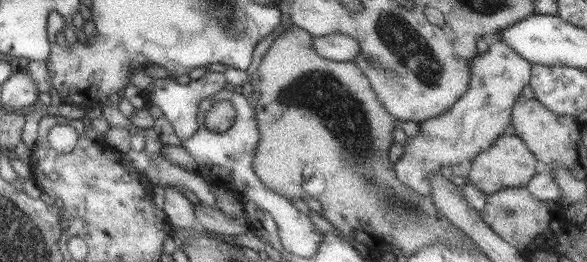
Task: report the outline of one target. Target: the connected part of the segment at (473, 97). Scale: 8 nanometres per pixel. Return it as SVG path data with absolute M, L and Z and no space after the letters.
M501 39L493 41L487 51L477 53L469 61L467 91L447 111L417 124L419 133L403 143L401 157L394 164L397 179L415 193L429 196L429 176L437 175L440 167L471 161L489 148L511 123L512 105L523 86L529 83L531 66Z

